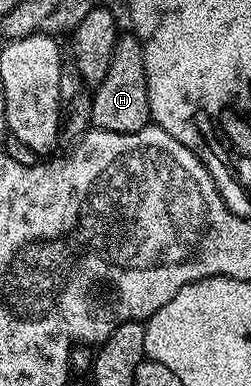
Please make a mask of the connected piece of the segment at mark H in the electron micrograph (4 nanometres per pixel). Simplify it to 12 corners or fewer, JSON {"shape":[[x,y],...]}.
{"shape":[[117,35],[91,93],[91,127],[150,124],[144,46]]}

